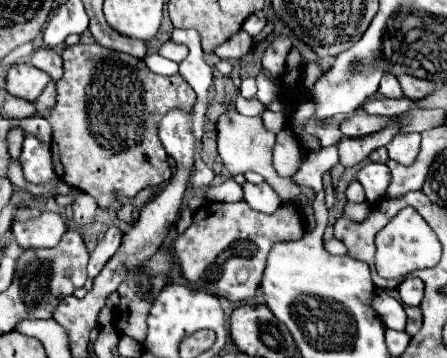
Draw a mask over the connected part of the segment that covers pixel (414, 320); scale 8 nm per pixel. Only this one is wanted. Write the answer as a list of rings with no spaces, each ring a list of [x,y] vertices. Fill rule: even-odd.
[[[406,306],[406,316],[408,316],[408,324],[406,324],[406,332],[410,336],[414,336],[420,326],[422,326],[422,312],[418,306]]]

